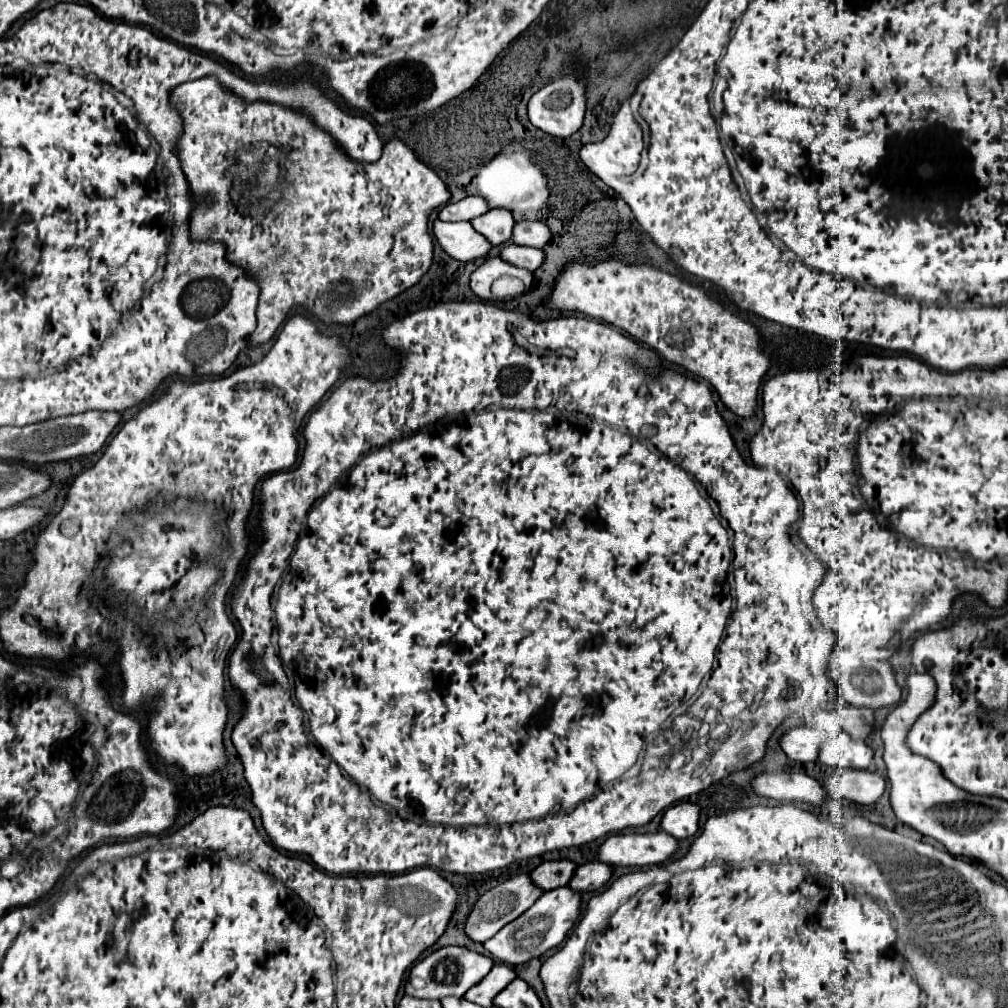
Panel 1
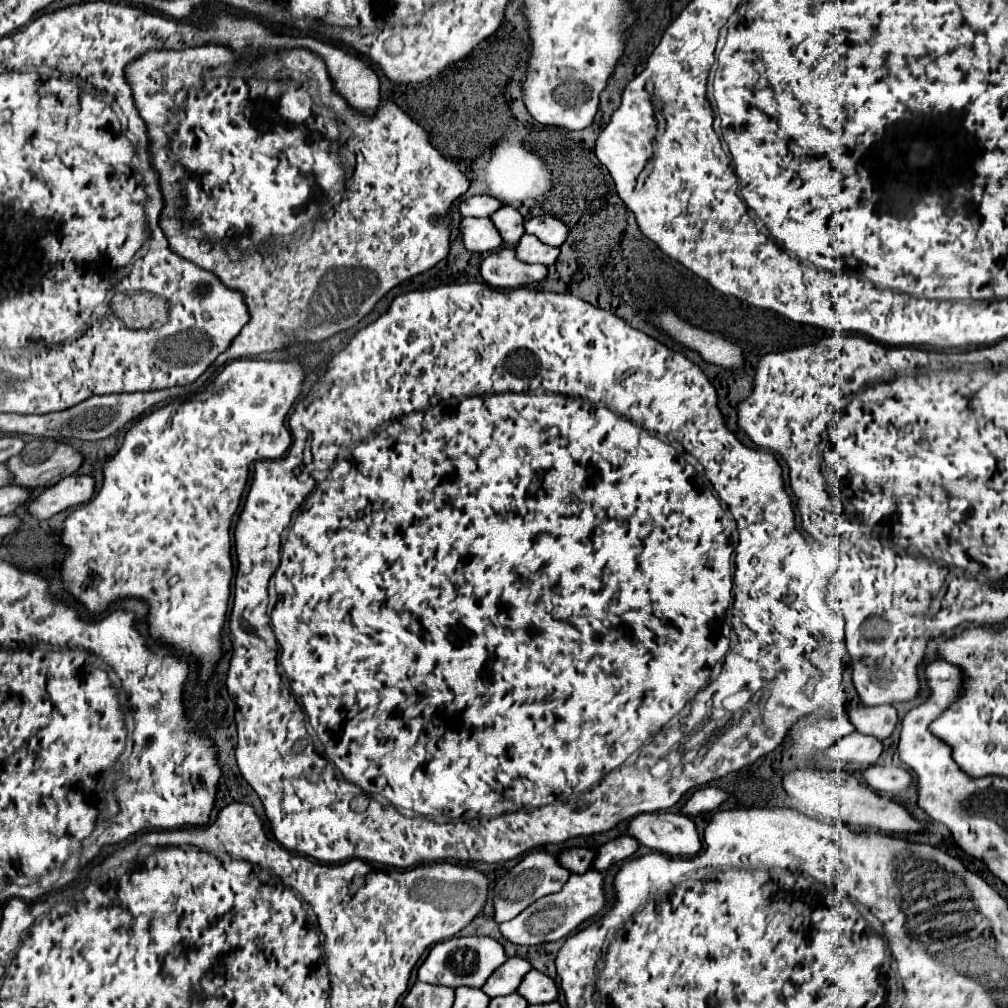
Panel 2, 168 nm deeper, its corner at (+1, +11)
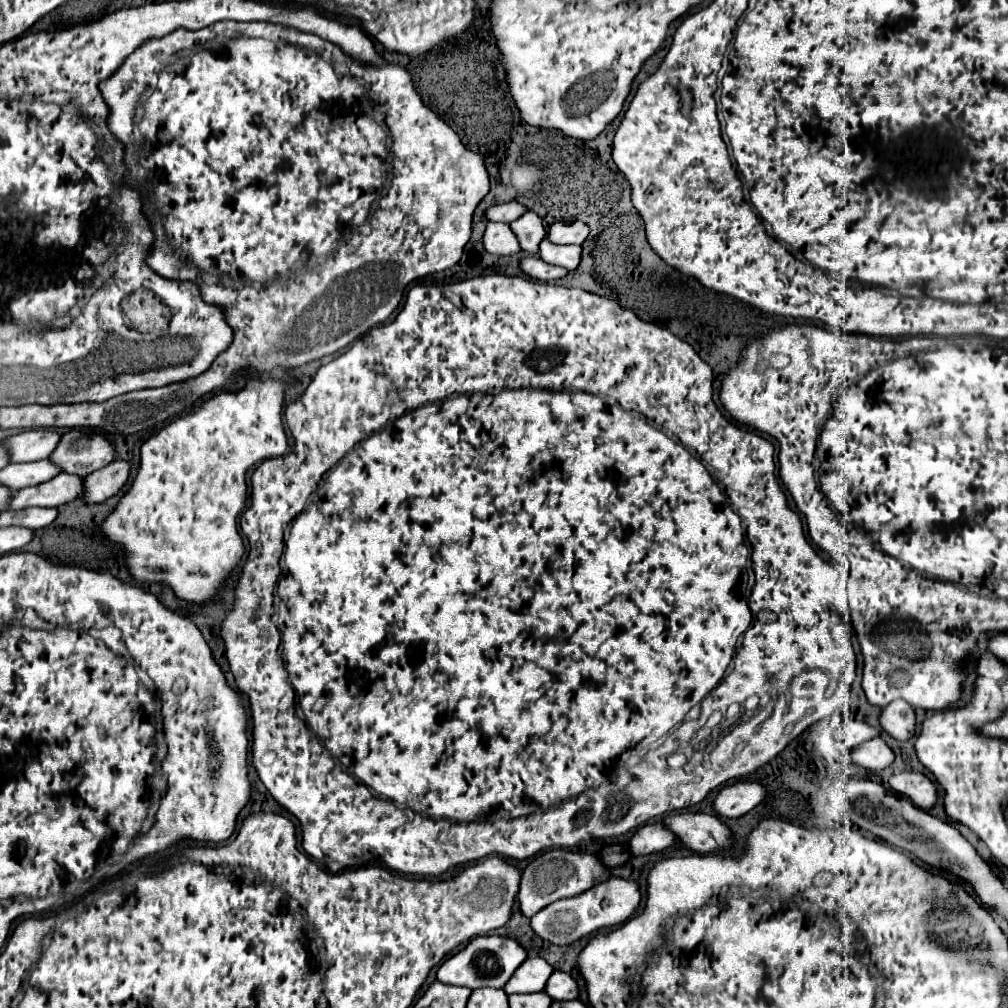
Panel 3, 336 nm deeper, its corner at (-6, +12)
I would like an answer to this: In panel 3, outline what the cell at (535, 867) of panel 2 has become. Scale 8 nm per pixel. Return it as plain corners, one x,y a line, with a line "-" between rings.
564,849
544,851
522,871
520,891
518,891
520,911
524,917
532,917
534,913
538,913
542,907
550,905
552,901
580,895
582,891
592,887
600,877
608,877
608,871
600,865
600,859
596,855
572,853
572,851
564,851

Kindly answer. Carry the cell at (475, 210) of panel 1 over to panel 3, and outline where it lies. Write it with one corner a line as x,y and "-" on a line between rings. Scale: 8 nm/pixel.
510,201
510,203
498,203
486,209
486,219
488,221
502,221
502,223
510,223
516,217
520,217
526,211
524,205
520,205
518,201

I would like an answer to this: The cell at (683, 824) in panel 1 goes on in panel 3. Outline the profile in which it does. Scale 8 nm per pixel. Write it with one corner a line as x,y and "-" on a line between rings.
754,781
746,783
734,783
724,789
720,789
714,797
714,811
716,815
722,817
742,817
750,809
754,809
762,799
764,799
764,789
762,785

